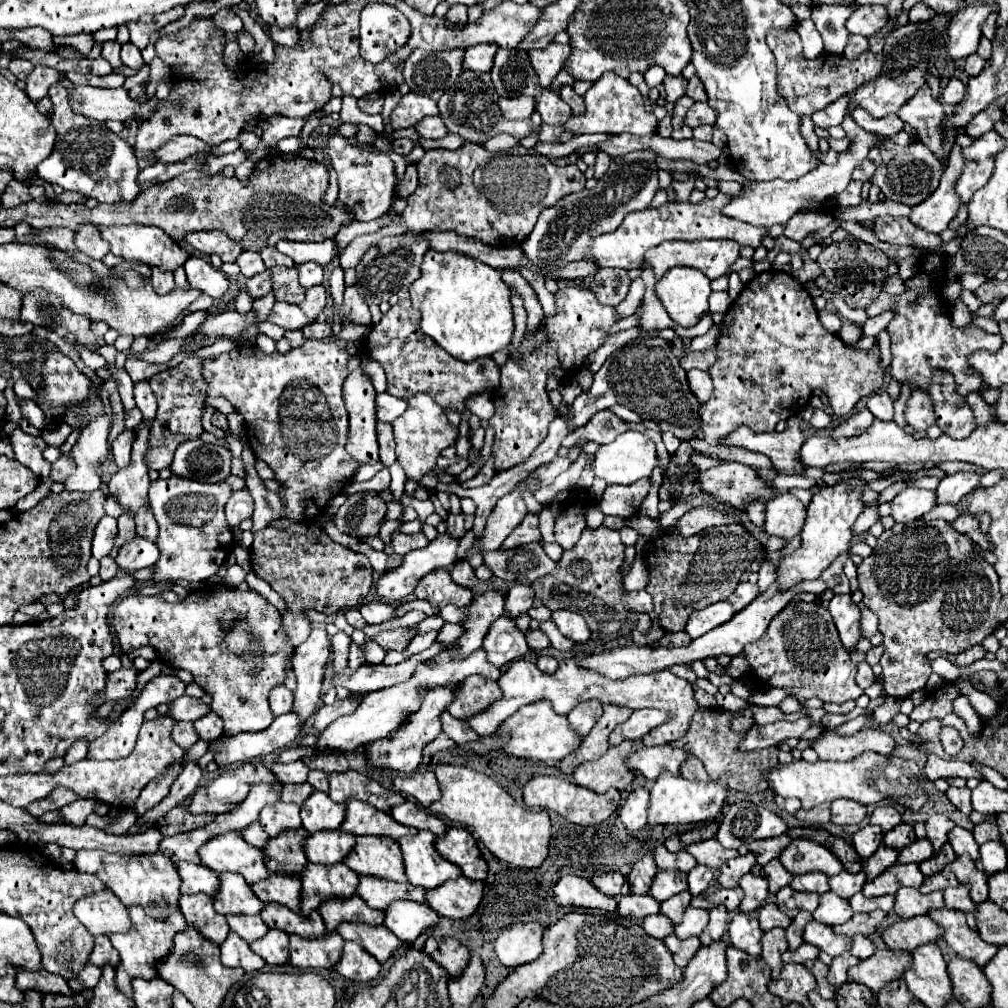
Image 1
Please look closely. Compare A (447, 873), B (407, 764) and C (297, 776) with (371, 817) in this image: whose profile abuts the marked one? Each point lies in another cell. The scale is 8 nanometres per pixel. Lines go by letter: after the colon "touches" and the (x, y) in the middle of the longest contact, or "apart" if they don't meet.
A: touches (408, 835)
B: apart
C: apart

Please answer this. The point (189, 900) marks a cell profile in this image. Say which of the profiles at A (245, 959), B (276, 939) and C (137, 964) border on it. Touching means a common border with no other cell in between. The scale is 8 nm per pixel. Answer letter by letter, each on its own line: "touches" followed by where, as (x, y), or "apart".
A: touches (225, 938)
B: apart
C: touches (183, 914)

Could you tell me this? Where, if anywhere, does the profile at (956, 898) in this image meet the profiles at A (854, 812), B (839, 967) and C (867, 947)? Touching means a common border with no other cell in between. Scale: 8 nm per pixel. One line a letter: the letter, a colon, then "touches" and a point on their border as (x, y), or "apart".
A: apart
B: apart
C: apart

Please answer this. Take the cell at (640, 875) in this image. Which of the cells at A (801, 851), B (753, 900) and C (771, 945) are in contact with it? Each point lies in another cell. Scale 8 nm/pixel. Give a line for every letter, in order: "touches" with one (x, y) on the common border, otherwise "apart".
A: apart
B: apart
C: apart

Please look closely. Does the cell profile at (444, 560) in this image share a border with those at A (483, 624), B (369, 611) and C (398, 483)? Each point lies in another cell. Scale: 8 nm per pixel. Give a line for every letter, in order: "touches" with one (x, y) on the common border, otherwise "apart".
A: apart
B: touches (388, 601)
C: apart

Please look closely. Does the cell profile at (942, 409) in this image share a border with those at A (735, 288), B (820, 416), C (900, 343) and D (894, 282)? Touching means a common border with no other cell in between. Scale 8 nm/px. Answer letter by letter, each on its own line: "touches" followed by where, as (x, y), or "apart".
A: apart
B: apart
C: touches (953, 377)
D: apart

